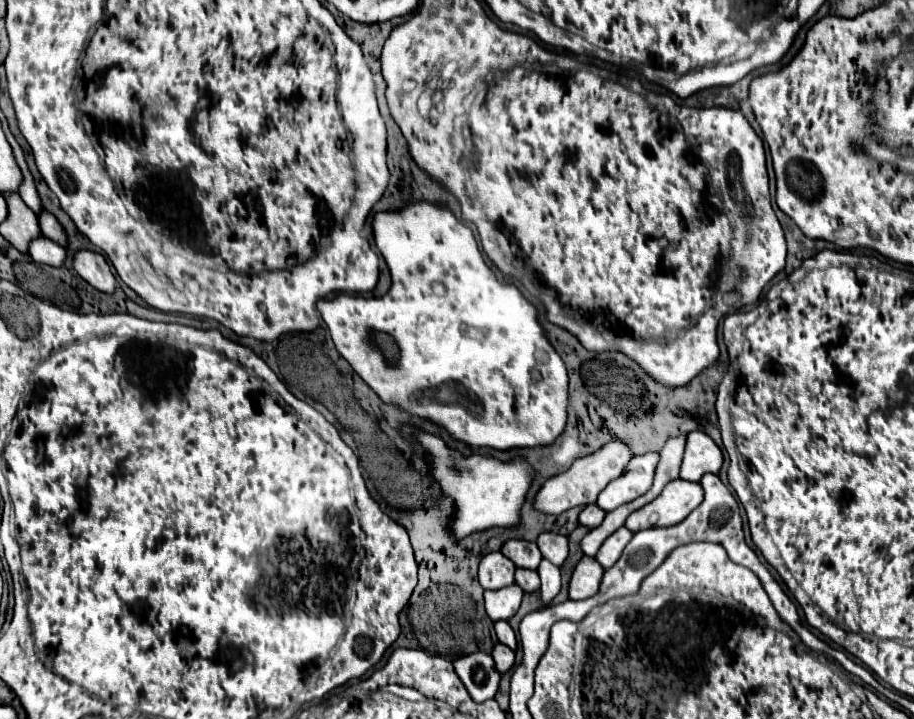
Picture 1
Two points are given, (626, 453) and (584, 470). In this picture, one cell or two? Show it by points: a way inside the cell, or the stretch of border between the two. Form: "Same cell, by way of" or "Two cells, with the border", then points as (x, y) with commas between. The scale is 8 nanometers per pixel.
Same cell, by way of (605, 457)

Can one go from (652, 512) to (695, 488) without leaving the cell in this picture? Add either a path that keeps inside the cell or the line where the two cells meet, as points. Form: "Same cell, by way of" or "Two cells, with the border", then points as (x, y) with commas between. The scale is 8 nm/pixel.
Same cell, by way of (673, 503)

